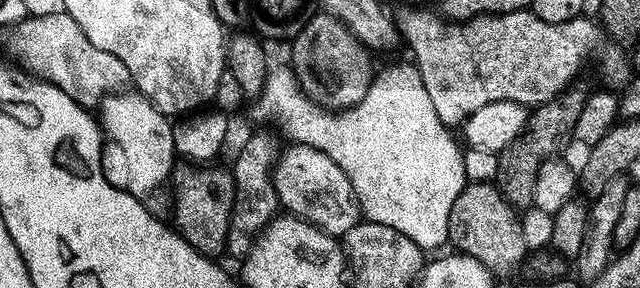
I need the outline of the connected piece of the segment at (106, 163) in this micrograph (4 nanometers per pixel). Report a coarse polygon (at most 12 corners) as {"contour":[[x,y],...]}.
{"contour":[[136,91],[106,100],[101,157],[145,199],[173,169],[174,126]]}

